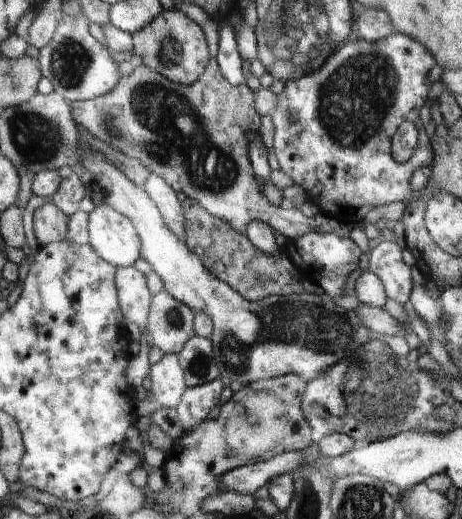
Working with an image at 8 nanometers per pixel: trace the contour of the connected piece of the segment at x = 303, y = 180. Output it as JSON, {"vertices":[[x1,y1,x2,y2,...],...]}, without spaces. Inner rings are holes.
{"vertices":[[392,34,374,43,360,38,342,46,321,70,284,82,284,90,277,95,277,104,271,115,276,127,275,166,304,188,308,200,318,206,323,216,352,226,360,222,360,216,365,218,372,208,382,204,401,202,408,205,420,199,420,192,410,186,410,178,418,168,430,167,432,162,430,140,421,130,420,108,426,100,428,88,432,86,426,82,426,74,434,66,434,60,426,48,404,34],[405,121,414,122,419,132,419,146,407,162,400,163,392,157,391,137]]}

